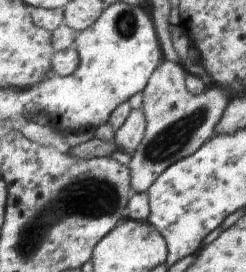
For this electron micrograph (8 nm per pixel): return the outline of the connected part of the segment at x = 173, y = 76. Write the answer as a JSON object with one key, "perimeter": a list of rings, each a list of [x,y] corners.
{"perimeter":[[[163,59],[152,72],[143,90],[142,112],[146,120],[144,138],[131,156],[128,165],[131,185],[135,192],[144,193],[171,164],[194,154],[216,133],[216,126],[228,106],[228,90],[213,85],[200,94],[190,94],[185,85],[188,71],[177,62]]]}

